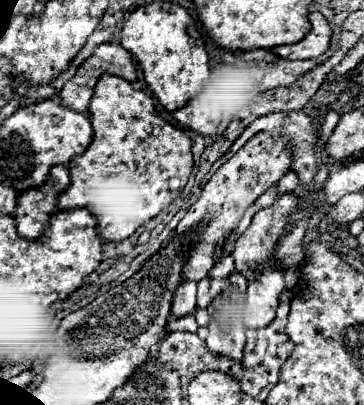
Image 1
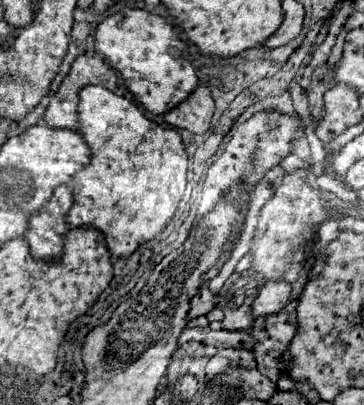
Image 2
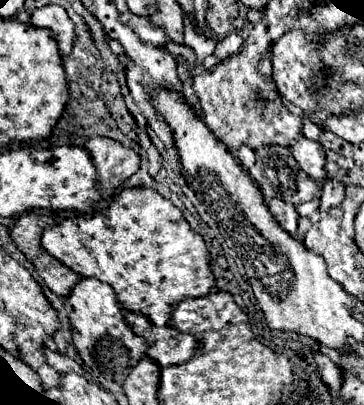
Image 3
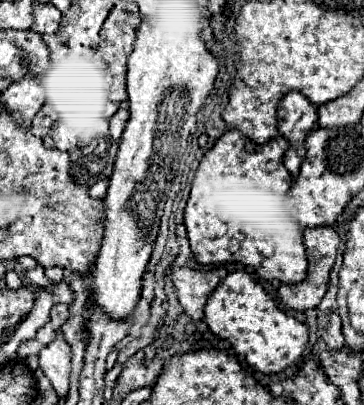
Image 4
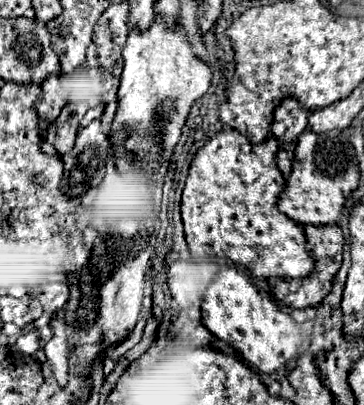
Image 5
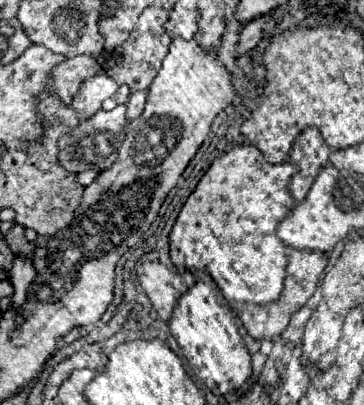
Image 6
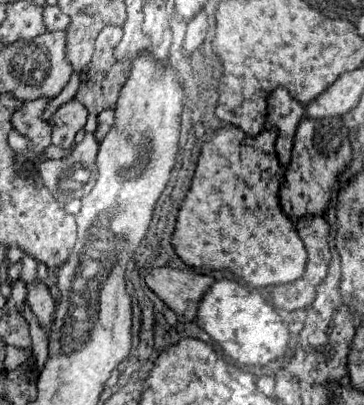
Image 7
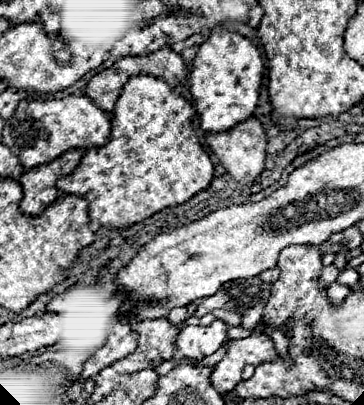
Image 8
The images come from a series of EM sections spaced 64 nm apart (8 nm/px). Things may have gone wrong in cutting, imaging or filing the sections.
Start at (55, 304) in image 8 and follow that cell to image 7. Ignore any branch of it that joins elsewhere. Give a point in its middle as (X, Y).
(196, 29)

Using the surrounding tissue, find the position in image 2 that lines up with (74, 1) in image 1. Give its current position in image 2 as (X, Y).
(43, 16)

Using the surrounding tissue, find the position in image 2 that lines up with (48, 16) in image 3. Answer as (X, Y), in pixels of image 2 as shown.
(296, 8)

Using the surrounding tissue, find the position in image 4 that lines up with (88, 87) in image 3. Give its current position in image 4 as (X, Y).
(160, 349)

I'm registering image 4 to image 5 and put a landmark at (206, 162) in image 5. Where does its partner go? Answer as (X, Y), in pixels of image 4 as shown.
(210, 167)

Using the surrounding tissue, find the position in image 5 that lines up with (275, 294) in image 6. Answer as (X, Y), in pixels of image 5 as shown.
(305, 265)

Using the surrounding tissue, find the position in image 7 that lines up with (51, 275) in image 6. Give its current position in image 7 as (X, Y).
(74, 314)

